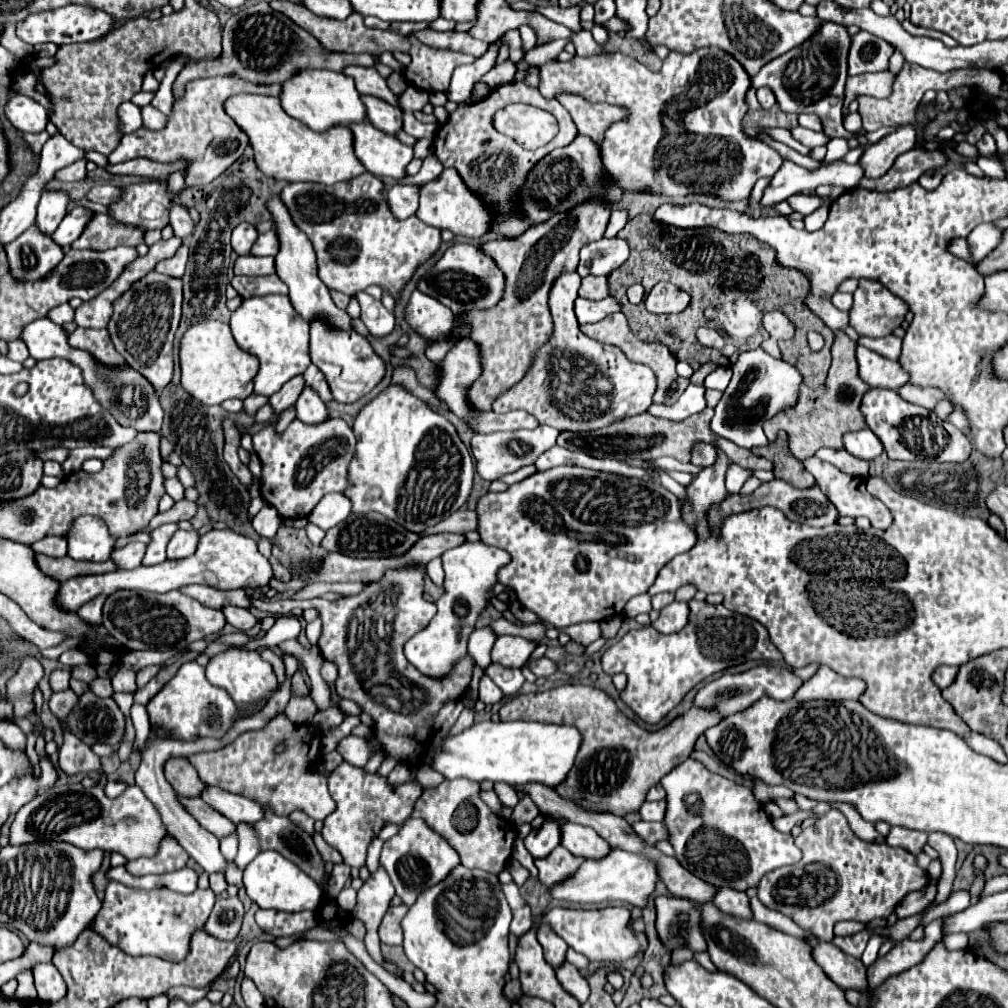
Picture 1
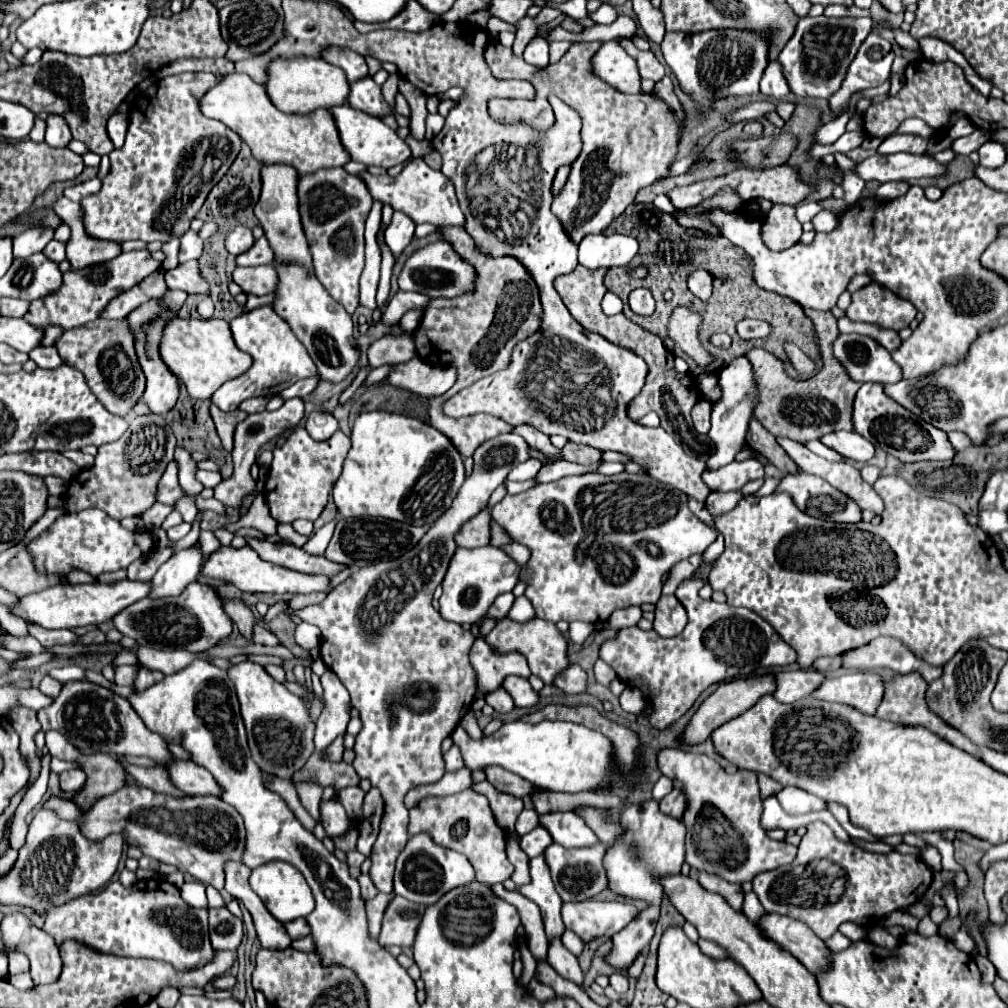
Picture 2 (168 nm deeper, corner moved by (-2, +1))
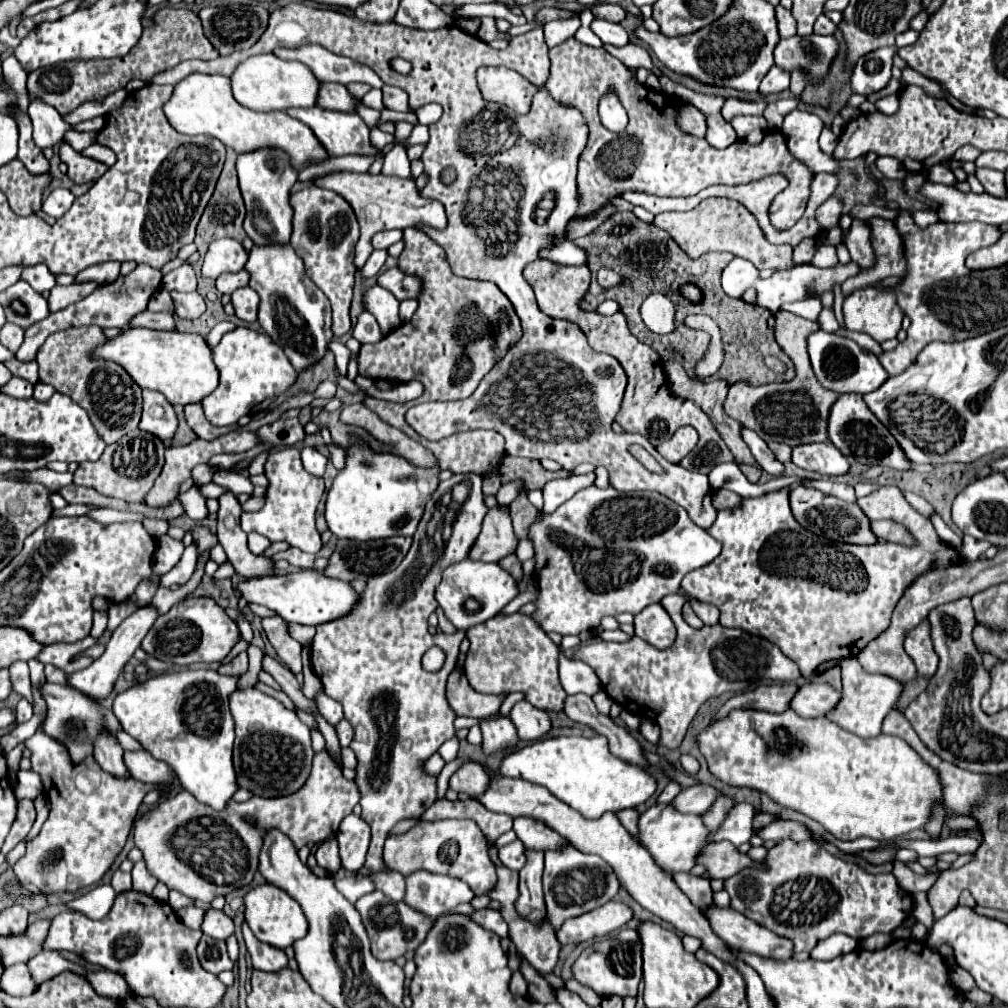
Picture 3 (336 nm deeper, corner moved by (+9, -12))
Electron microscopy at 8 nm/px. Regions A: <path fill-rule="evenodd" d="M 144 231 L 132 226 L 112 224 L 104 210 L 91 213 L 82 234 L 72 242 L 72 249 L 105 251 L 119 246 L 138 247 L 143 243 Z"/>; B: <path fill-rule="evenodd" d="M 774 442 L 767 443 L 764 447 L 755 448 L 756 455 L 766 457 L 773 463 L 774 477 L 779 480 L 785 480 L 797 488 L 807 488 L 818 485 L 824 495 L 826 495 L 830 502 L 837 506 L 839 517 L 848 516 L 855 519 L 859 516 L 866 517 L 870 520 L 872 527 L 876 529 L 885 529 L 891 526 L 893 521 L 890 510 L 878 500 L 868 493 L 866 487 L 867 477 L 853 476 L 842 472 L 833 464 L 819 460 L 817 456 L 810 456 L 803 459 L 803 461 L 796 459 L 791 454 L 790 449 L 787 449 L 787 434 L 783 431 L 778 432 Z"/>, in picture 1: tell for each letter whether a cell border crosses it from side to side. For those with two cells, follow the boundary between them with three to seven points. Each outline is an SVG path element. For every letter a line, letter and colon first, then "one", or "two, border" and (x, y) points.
A: one
B: two, border (802, 461), (803, 467), (813, 477), (816, 484)

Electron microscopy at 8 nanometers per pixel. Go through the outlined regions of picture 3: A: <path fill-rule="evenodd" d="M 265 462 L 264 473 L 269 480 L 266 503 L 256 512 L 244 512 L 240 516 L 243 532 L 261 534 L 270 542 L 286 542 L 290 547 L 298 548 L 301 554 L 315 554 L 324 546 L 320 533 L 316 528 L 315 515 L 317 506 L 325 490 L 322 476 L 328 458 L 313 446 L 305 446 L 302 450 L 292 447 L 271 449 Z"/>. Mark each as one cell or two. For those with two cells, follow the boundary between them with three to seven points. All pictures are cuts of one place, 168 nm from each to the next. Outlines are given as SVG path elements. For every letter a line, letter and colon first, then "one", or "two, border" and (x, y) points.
A: two, border (300, 450), (299, 455), (303, 467), (311, 474), (321, 478)

